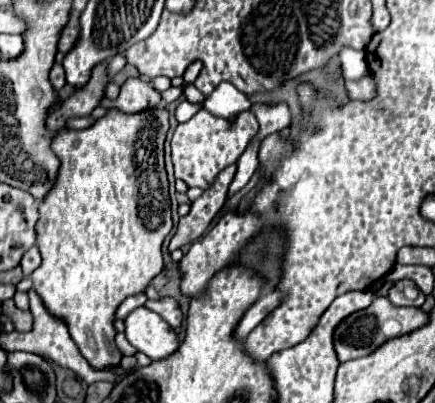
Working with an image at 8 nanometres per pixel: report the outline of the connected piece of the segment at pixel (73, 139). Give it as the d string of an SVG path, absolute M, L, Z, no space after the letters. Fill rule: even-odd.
M110 109L92 127L88 127L84 131L62 129L58 133L58 137L52 141L52 151L60 159L62 165L60 165L60 173L58 173L56 185L52 187L52 191L48 193L48 197L44 201L40 201L40 221L38 221L38 243L36 245L38 245L40 253L42 253L42 265L32 273L32 281L34 281L34 287L32 289L42 299L44 307L48 309L48 313L54 315L54 317L58 317L58 319L62 319L68 325L68 333L70 333L72 341L80 349L82 357L96 371L118 367L120 361L122 361L122 353L118 351L118 347L114 343L114 337L116 337L114 313L116 313L118 305L126 297L130 297L134 293L146 293L146 287L150 285L150 281L164 267L164 261L162 261L162 243L164 243L166 235L170 233L170 229L172 229L168 179L166 179L166 171L164 171L164 139L166 139L166 133L168 133L168 111L164 111L164 109L148 109L148 111L136 113L136 115L126 115L122 111Z

